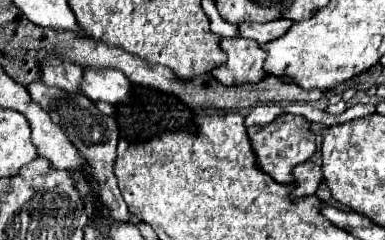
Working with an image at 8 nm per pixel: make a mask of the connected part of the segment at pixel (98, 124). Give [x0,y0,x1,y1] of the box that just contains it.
[27,82,129,222]

